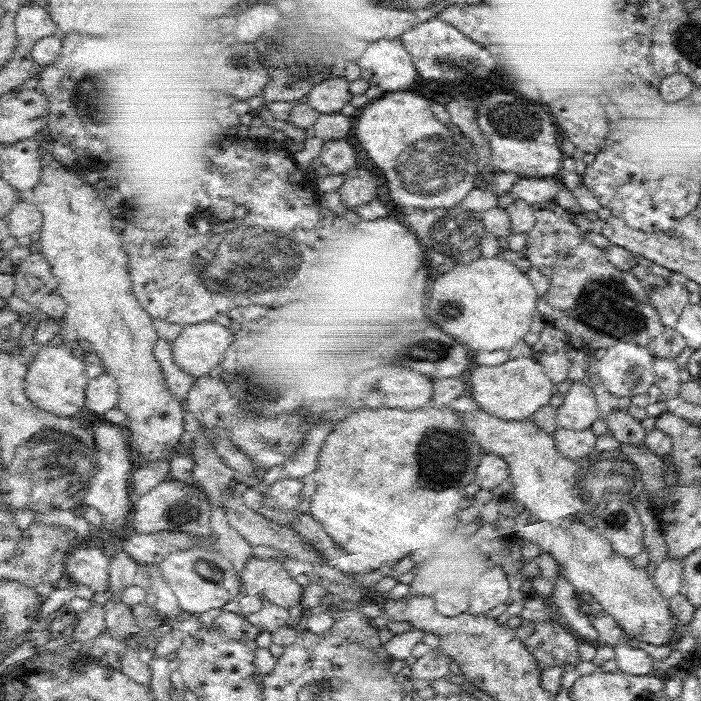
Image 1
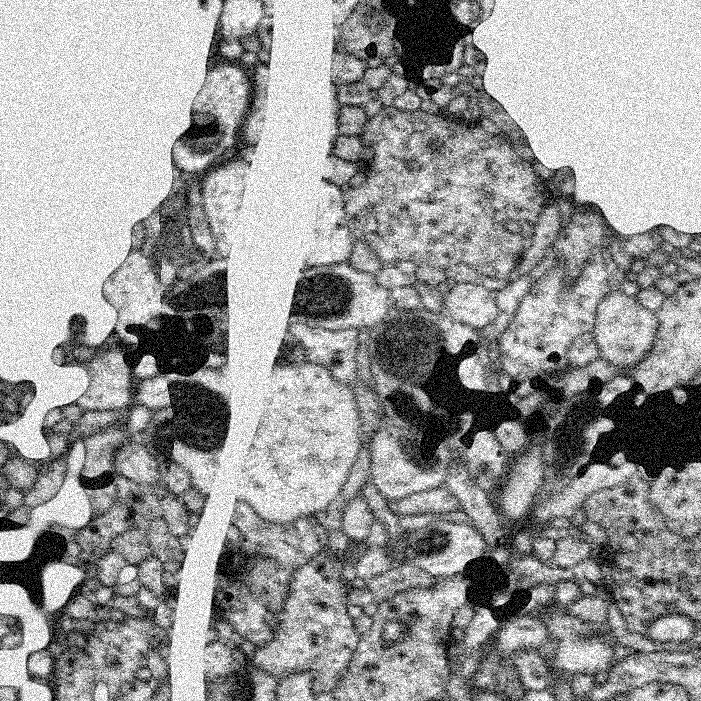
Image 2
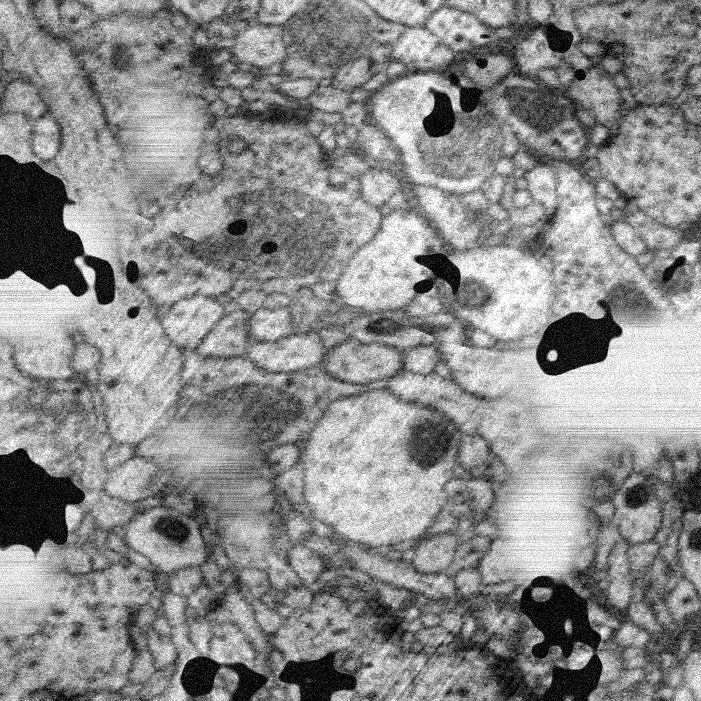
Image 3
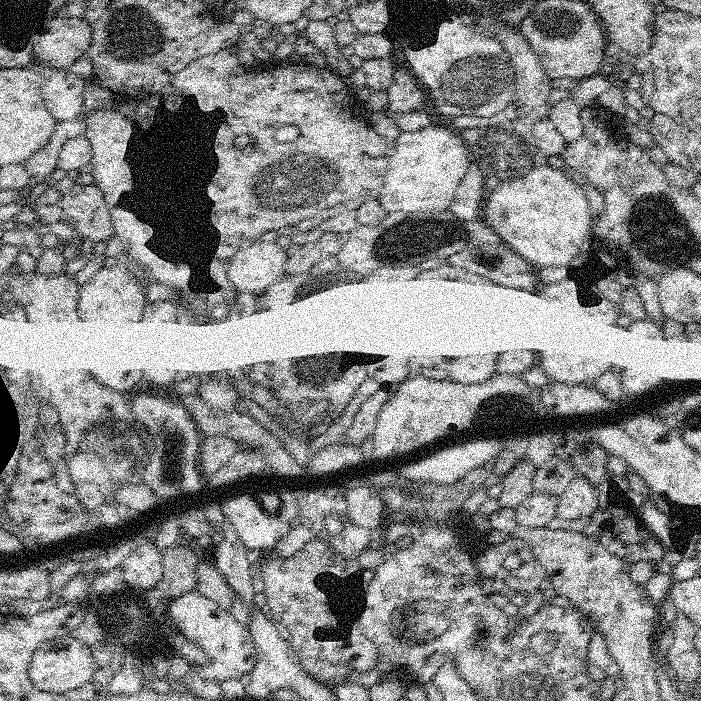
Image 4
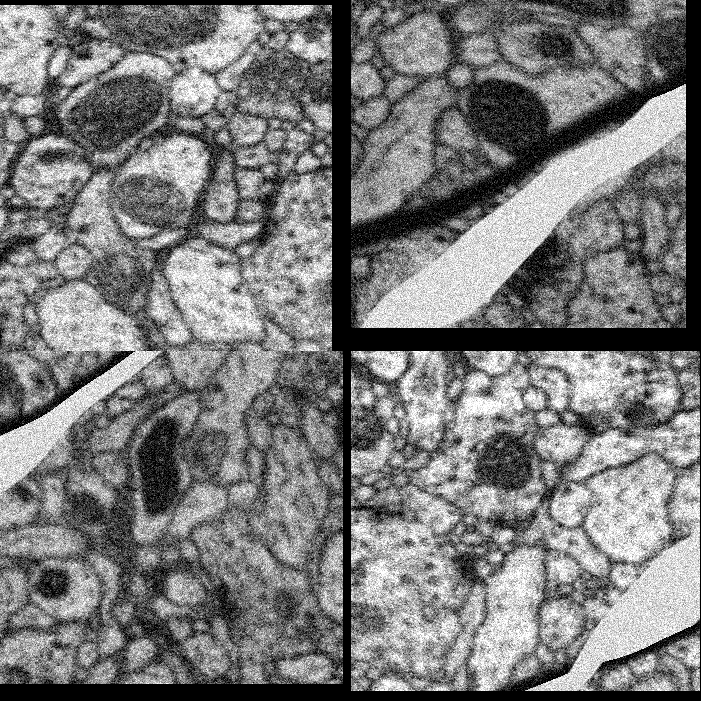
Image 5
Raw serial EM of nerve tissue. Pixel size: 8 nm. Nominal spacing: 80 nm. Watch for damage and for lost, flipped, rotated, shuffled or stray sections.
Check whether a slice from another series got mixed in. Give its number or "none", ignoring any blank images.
none

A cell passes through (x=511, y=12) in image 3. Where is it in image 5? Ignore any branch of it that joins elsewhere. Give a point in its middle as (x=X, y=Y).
(x=92, y=57)

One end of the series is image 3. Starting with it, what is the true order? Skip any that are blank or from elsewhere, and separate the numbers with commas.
3, 1, 4, 5, 2

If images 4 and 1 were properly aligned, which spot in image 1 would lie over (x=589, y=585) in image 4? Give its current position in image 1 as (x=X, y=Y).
(x=499, y=675)

